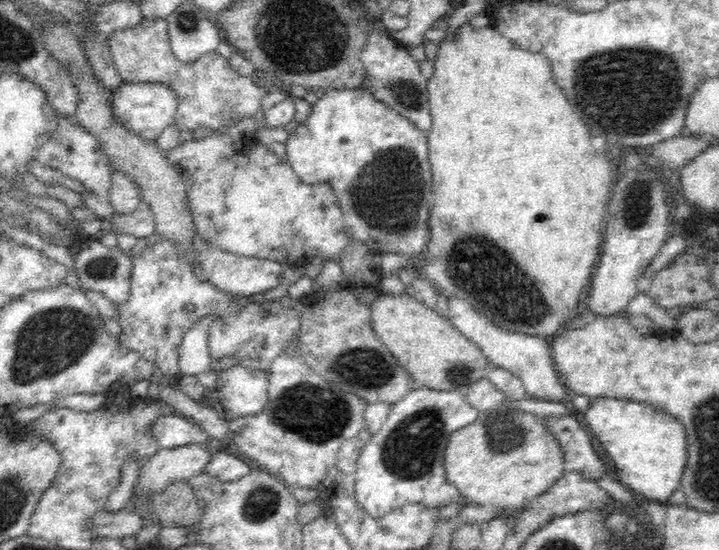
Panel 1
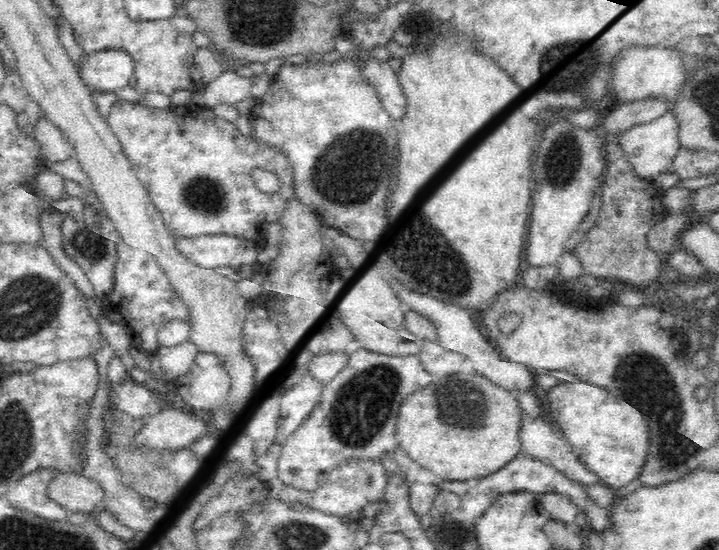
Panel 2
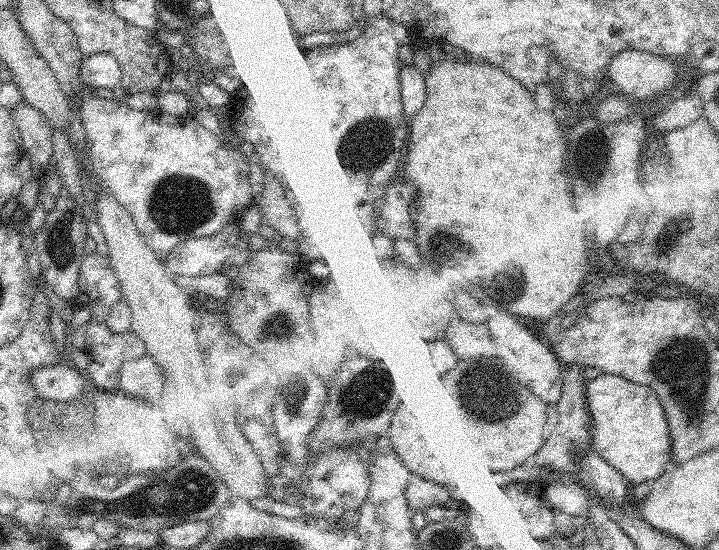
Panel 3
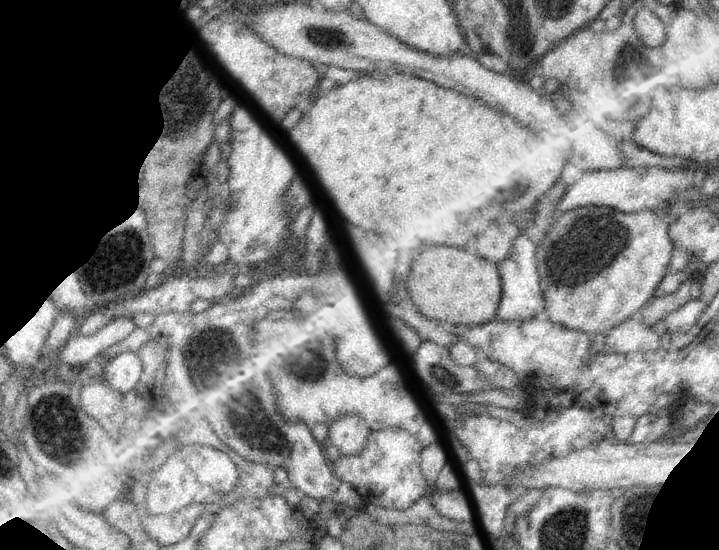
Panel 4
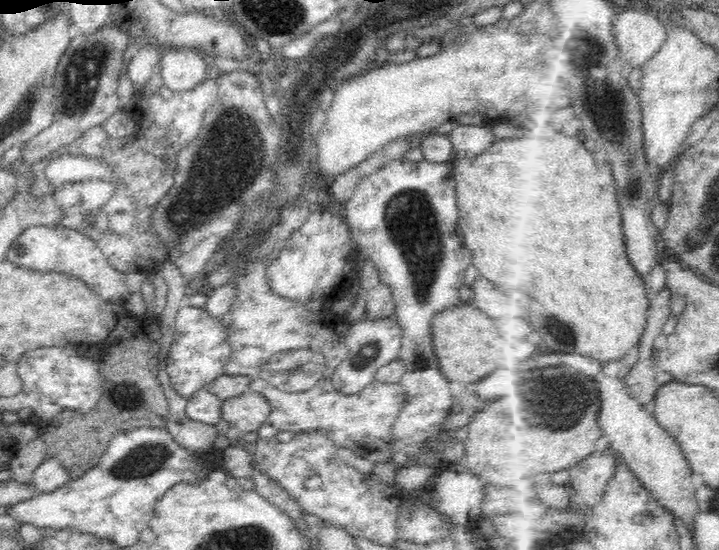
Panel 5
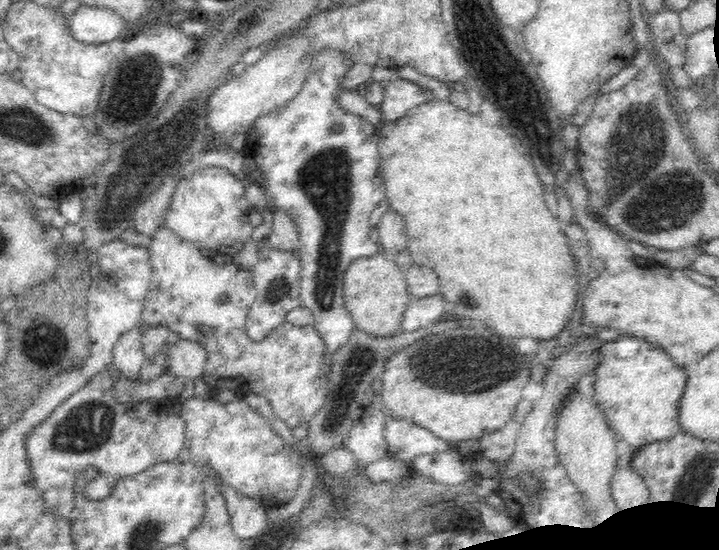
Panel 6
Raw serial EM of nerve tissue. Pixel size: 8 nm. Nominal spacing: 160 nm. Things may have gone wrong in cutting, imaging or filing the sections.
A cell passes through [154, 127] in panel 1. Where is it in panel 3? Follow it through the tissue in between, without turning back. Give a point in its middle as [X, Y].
[101, 70]

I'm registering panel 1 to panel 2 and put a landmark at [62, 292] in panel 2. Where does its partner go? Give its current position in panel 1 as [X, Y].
[96, 314]

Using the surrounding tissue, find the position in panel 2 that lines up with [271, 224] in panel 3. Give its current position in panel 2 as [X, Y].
[300, 217]

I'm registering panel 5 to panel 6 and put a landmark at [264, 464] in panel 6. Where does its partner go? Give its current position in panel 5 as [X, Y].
[338, 495]

